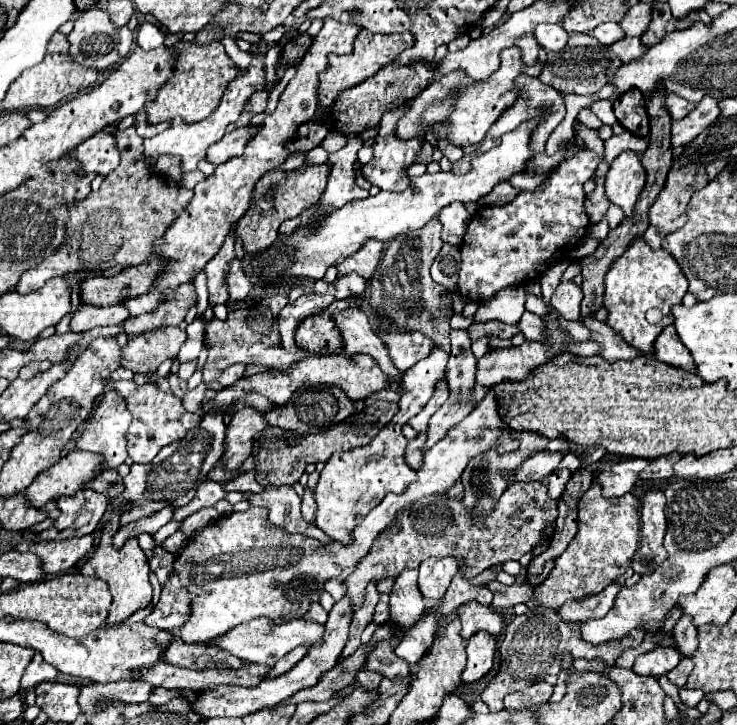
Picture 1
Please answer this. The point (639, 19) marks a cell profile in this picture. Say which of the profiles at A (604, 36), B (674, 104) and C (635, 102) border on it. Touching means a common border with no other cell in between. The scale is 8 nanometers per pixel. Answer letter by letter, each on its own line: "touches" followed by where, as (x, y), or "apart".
A: touches (621, 29)
B: apart
C: apart

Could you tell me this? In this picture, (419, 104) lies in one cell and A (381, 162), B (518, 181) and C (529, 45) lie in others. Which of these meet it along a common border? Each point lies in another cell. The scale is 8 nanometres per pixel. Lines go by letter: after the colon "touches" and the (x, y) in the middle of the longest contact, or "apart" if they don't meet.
A: touches (397, 124)
B: apart
C: touches (520, 54)

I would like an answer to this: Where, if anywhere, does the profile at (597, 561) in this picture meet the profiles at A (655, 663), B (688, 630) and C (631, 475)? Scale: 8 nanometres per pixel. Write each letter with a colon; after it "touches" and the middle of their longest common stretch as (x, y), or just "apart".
A: apart
B: apart
C: touches (608, 497)

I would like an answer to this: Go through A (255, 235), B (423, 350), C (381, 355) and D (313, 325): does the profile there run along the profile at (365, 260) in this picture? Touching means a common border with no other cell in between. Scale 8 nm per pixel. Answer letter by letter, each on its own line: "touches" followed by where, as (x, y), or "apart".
A: apart
B: apart
C: apart
D: apart

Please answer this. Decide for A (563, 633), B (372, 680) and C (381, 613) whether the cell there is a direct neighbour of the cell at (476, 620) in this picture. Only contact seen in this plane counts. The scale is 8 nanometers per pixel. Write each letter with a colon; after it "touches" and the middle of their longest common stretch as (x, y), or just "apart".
A: touches (503, 630)
B: apart
C: apart

